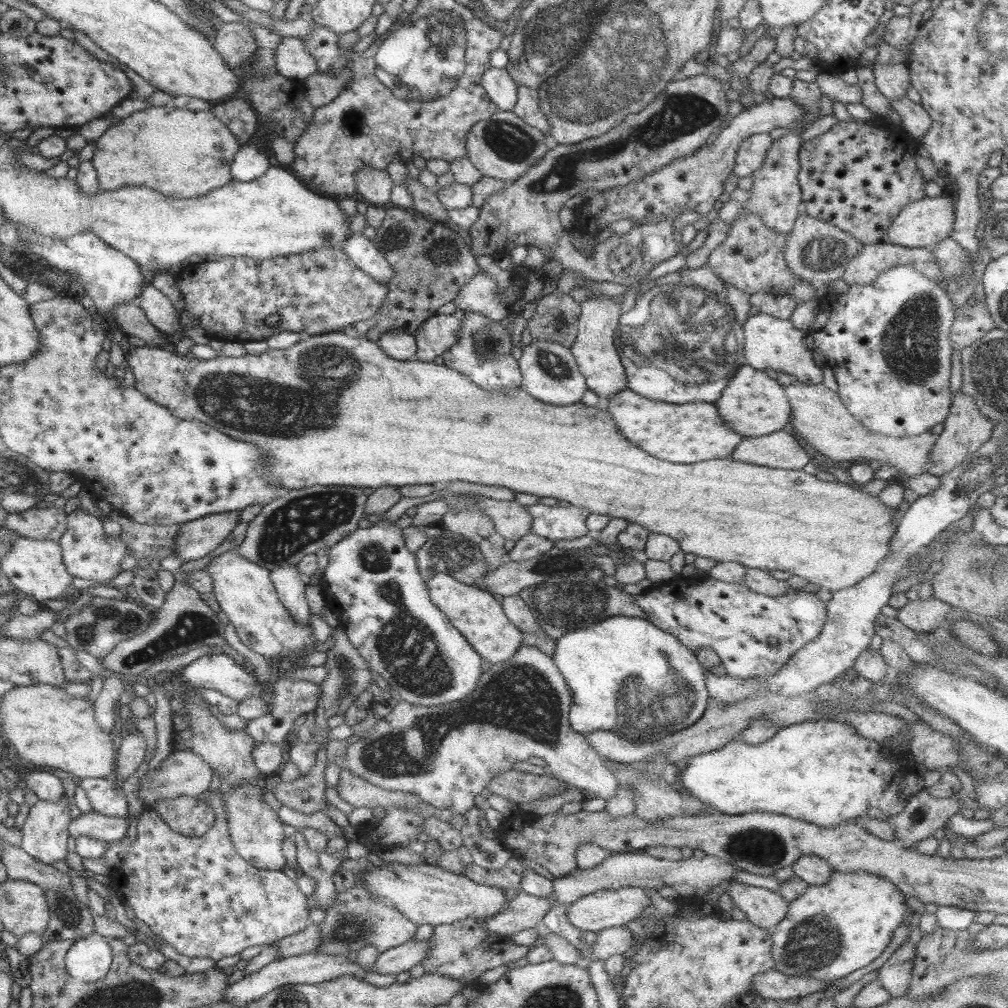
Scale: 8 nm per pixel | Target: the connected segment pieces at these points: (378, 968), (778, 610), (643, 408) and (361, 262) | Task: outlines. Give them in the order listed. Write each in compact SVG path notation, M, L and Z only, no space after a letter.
M413 939L386 950L378 955L372 970L380 974L396 975L408 971L412 966L421 964L421 960L428 956L432 942L434 940L416 941Z
M679 574L668 581L653 583L650 590L633 597L635 603L647 614L646 620L654 626L673 634L692 652L696 648L712 648L720 657L728 675L744 679L772 674L782 669L798 650L820 634L827 613L825 603L814 593L791 590L785 595L773 597L758 594L742 582L722 582L712 577L691 581Z
M626 388L610 396L606 412L614 418L618 430L638 448L646 450L656 458L676 464L694 464L712 458L726 458L743 441L742 435L730 430L730 426L720 420L714 403L690 402L674 406L649 400Z
M350 234L349 237L341 242L342 249L351 261L360 270L363 270L370 278L377 283L385 284L394 276L390 263L384 258L384 255L374 246L373 241L363 234Z

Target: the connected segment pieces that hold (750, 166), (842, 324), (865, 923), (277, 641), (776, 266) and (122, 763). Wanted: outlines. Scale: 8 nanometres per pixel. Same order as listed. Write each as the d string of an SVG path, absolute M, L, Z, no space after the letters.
M758 133L744 139L737 147L737 155L732 174L744 178L751 176L760 168L765 159L773 140L770 133Z
M901 264L883 270L879 273L878 278L870 284L850 285L850 289L846 293L829 292L825 296L818 298L818 302L819 311L813 322L814 326L810 330L810 336L813 338L815 347L824 354L825 366L833 370L838 384L838 397L852 417L856 418L863 426L866 426L866 429L892 437L924 434L937 424L946 421L952 403L949 380L953 348L949 334L954 322L956 306L950 299L950 292L939 279L928 279L921 273L918 266Z
M834 870L826 884L809 885L804 894L788 903L786 917L770 931L774 969L788 976L810 976L830 982L848 976L874 962L888 948L894 931L908 915L905 909L905 896L885 878L862 871L847 874Z
M234 549L215 556L206 566L206 571L213 578L211 596L216 598L222 612L228 616L242 644L250 650L258 652L265 659L280 660L284 656L295 657L317 642L310 626L294 620L289 610L280 602L268 569L246 560Z
M738 214L727 233L727 237L711 252L706 266L727 284L754 294L766 292L790 295L793 286L801 280L787 265L784 249L787 237L768 228L758 215Z
M137 730L117 740L117 772L113 779L124 782L138 770L145 759L147 744L144 735Z

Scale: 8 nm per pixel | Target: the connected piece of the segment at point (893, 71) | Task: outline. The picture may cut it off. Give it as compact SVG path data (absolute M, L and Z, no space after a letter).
M906 62L898 64L871 64L875 85L890 101L906 96L909 85L909 70Z

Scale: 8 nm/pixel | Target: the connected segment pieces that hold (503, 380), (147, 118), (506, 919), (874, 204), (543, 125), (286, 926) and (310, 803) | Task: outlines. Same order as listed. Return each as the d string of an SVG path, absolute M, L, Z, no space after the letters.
M479 312L465 313L463 323L459 328L459 339L454 346L441 354L443 356L442 362L447 367L466 375L476 386L480 386L488 392L506 392L506 390L512 390L512 388L518 390L522 385L522 375L519 369L519 361L516 358L512 357L511 354L507 354L498 358L484 359L480 357L481 354L474 350L473 334L488 326L491 322L492 320Z
M171 104L166 106L159 107L149 107L144 110L135 111L130 114L130 116L126 116L126 118L120 119L120 123L118 125L112 125L109 129L107 129L102 136L100 136L95 143L95 151L94 156L91 161L95 166L97 177L99 180L99 189L102 191L114 191L118 189L118 187L126 187L126 186L144 186L146 184L146 188L154 188L154 190L158 190L158 192L162 193L164 196L169 196L170 198L194 198L201 197L202 195L209 194L212 190L221 188L226 184L232 182L231 180L231 164L234 158L234 155L237 153L237 150L241 147L238 144L238 139L228 130L228 127L225 124L222 124L222 121L219 118L216 118L216 115L209 111L190 111L185 108L174 107Z
M526 893L512 895L508 906L495 917L486 917L482 926L486 932L512 937L530 928L542 928L543 918L550 913L552 902Z
M840 121L834 126L831 126L826 132L820 134L820 136L815 136L810 140L804 141L799 150L799 163L801 167L799 168L797 176L803 199L801 212L805 212L807 215L813 216L814 218L819 218L824 222L830 222L830 224L838 226L839 229L845 230L848 234L851 234L852 237L858 239L858 242L861 242L863 245L884 243L888 234L888 229L895 219L895 216L899 214L901 208L906 206L909 202L920 200L922 197L926 196L926 179L922 176L922 172L916 167L915 154L911 150L913 148L912 139L914 138L912 138L906 130L898 126L887 128L883 124L866 125L862 121Z
M517 85L517 103L511 110L526 124L537 128L544 135L551 132L551 124L543 115L539 105L539 92L529 86Z
M220 791L212 792L208 795L202 794L200 797L205 803L212 805L216 819L214 824L201 836L187 837L184 834L180 834L178 831L172 830L163 820L159 817L159 814L153 808L147 808L142 812L137 823L137 835L136 840L133 840L132 847L128 853L126 853L126 859L122 860L120 866L110 876L111 886L116 892L116 895L128 905L136 915L138 920L141 920L146 925L146 930L158 935L171 947L177 950L178 953L189 956L190 958L212 958L212 960L218 961L224 956L234 956L234 954L240 954L245 949L250 949L253 946L272 945L282 938L298 934L302 930L306 930L311 924L310 909L308 909L308 896L305 896L297 886L297 882L291 880L280 869L258 869L252 864L248 863L246 859L242 858L234 848L232 839L229 835L229 822L227 821L227 812L225 811L224 794Z
M327 740L323 741L317 753L316 762L311 768L310 776L298 777L293 783L280 781L274 786L272 793L282 803L282 806L296 809L302 814L314 814L314 812L326 812L326 782L324 769L327 765Z

